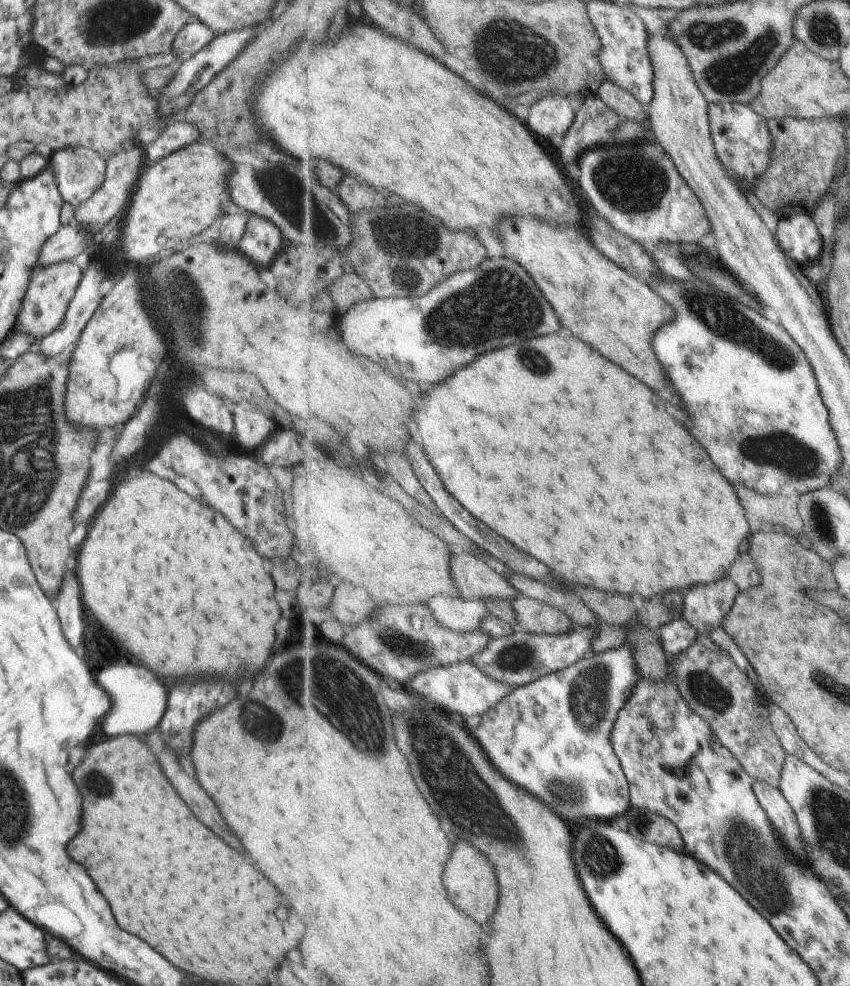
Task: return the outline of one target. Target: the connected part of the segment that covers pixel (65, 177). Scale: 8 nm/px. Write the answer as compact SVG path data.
M81 145L56 150L48 158L48 167L61 200L74 210L101 186L106 175L106 161Z

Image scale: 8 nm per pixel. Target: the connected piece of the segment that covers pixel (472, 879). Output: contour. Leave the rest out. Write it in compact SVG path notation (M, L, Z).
M457 840L451 864L447 864L447 892L459 908L497 908L499 886L495 876L495 866L479 848L467 840Z

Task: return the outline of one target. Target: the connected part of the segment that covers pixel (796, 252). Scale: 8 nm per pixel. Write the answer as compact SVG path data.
M809 213L781 217L776 232L778 243L796 263L815 262L823 252L823 238Z

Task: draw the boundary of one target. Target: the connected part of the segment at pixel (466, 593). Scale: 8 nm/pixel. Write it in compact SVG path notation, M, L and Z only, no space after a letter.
M452 547L452 575L461 596L470 601L482 601L487 596L517 598L521 594L503 576L476 555Z

